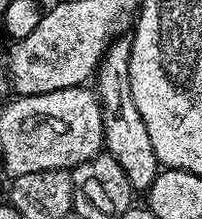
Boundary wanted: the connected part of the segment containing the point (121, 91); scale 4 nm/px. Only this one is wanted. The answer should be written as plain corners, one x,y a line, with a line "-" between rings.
115,39
99,62
93,80
93,88
99,98
99,104
102,106
104,147
124,168
131,188
137,192
145,192
159,174
161,167
156,158
156,152
153,151
153,144
150,143
145,122
133,104
129,84
128,58
130,55
130,39

